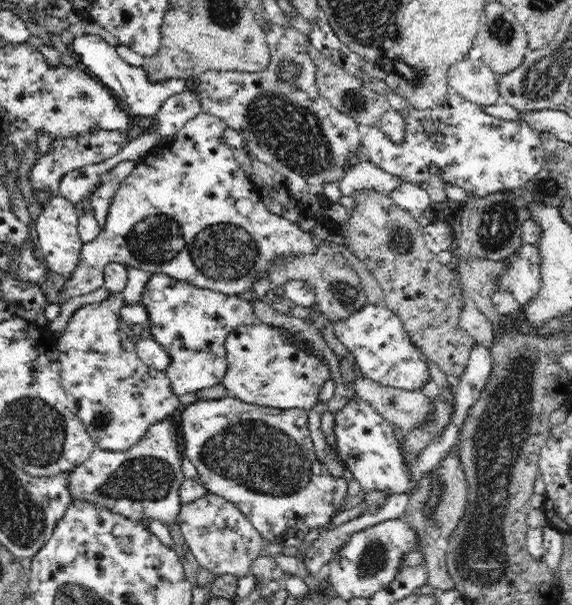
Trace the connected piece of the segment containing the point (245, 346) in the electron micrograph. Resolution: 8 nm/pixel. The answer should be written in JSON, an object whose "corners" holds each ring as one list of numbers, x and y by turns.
{"corners":[[266,323,244,324,234,328,226,338,228,370,222,384,235,396,248,404,270,408,304,408,309,410,317,403,318,393,331,379,326,360,312,347,312,342,305,342,299,332,289,328]]}

